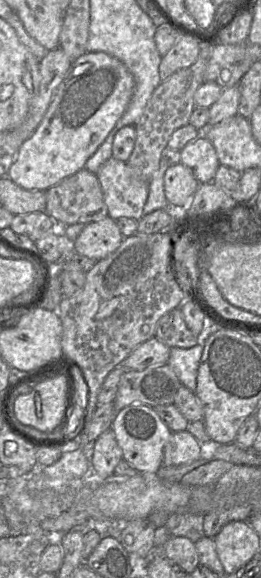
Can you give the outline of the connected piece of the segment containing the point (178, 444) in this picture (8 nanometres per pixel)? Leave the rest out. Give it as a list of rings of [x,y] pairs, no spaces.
[[[188,431],[172,432],[163,453],[165,466],[191,463],[202,457],[202,444]]]

